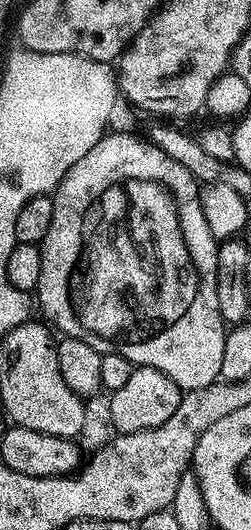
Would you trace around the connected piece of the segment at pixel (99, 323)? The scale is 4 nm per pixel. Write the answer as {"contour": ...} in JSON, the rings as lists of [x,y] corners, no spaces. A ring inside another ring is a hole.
{"contour":[[[125,132],[106,134],[101,141],[67,174],[62,178],[52,193],[53,213],[51,214],[51,230],[47,230],[45,239],[41,241],[41,265],[39,266],[39,282],[35,289],[35,297],[41,303],[41,312],[44,319],[62,337],[70,336],[79,342],[87,342],[99,353],[118,352],[123,354],[135,366],[142,368],[154,368],[163,370],[185,392],[194,392],[203,386],[213,384],[218,380],[223,366],[223,342],[227,325],[219,310],[219,298],[217,297],[217,245],[219,241],[213,237],[211,230],[207,230],[207,218],[203,218],[203,208],[199,197],[198,181],[175,158],[171,158],[162,148],[150,142],[148,139],[140,140],[137,136],[128,136]]]}

